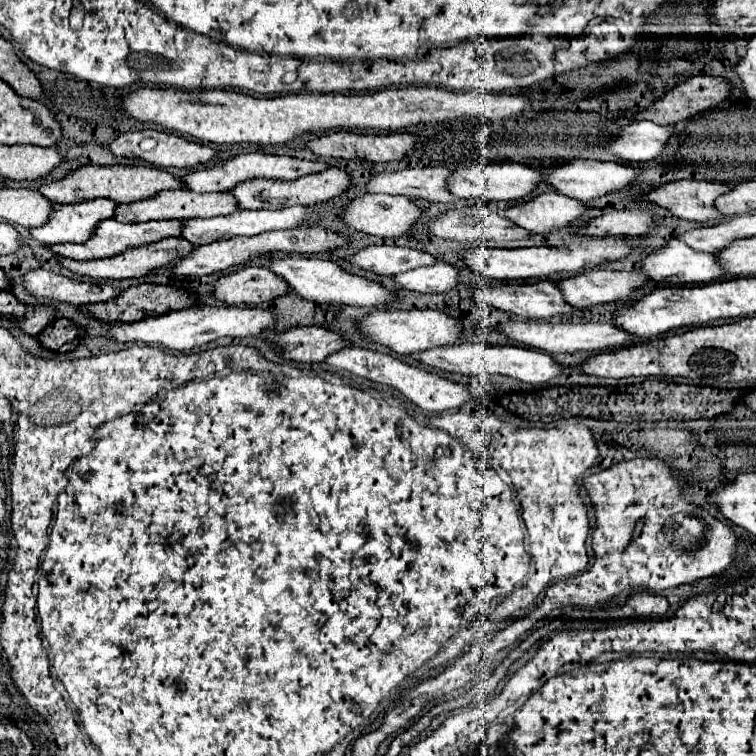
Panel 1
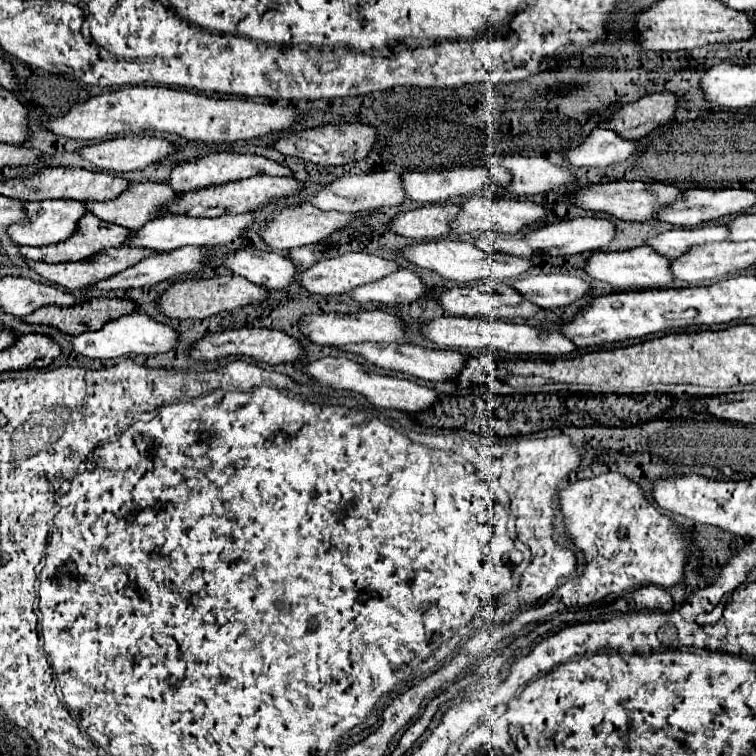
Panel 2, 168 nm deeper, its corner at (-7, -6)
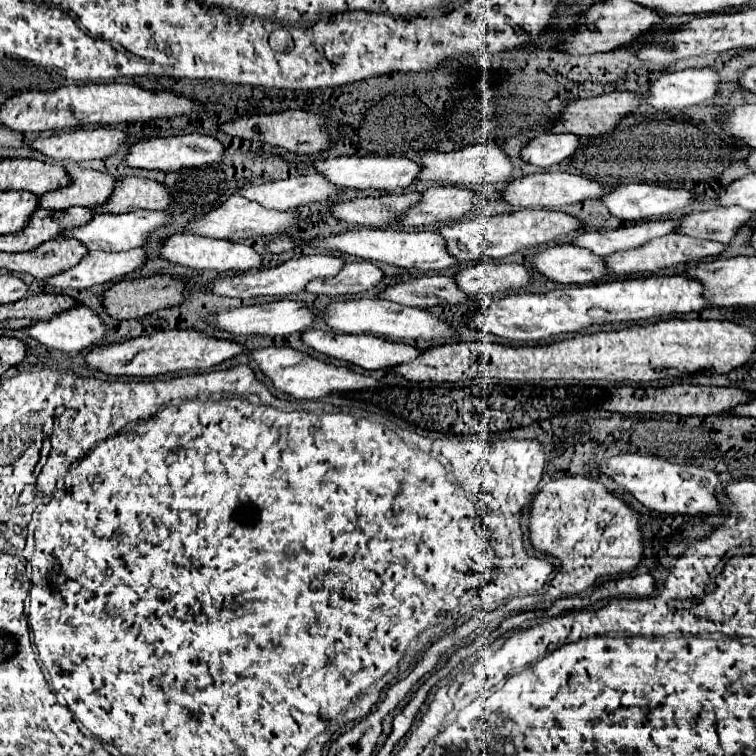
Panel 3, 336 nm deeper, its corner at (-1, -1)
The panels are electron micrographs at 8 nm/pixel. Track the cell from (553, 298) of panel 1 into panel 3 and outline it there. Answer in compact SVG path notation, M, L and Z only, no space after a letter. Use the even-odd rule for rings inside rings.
M423 276L413 278L403 284L389 286L381 298L405 304L405 306L443 306L443 304L465 304L469 294L465 294L453 276Z

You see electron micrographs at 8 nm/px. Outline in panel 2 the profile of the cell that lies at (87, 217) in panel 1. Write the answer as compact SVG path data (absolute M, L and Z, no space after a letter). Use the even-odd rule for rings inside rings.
M55 199L23 203L29 223L13 223L7 227L7 235L17 245L43 247L47 243L59 243L75 231L75 223L85 215L85 207L79 201Z

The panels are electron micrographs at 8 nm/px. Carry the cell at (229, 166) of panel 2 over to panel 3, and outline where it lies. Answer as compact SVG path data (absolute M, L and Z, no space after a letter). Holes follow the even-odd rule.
M187 134L187 136L171 136L171 138L151 138L131 146L127 154L127 166L133 168L149 168L161 172L177 172L183 168L201 168L211 166L213 162L221 162L225 158L225 148L217 138L203 136L203 134Z

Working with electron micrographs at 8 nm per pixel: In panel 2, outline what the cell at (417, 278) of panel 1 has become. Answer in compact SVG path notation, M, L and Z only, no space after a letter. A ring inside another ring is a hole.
M399 269L379 281L365 283L347 291L347 295L357 303L411 303L427 291L425 283L409 269Z

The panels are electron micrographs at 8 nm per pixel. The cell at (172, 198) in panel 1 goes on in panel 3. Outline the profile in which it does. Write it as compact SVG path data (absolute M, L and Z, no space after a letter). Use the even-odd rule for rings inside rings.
M77 162L65 164L67 172L73 178L73 184L61 190L53 190L41 196L39 206L47 210L67 210L71 206L87 206L101 208L109 202L109 194L113 194L113 186L117 186L117 178L111 174L101 174L93 168L85 168Z

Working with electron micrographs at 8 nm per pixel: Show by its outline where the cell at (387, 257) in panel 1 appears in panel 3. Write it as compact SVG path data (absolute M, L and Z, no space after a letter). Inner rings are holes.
M317 254L317 256L301 256L301 258L293 258L287 260L275 268L265 268L265 270L251 270L233 278L225 278L225 280L217 280L211 284L215 294L223 294L223 296L237 296L237 298L253 298L253 296L289 296L295 292L305 290L305 286L311 280L317 278L333 278L341 272L345 260L341 256L333 256L333 254Z

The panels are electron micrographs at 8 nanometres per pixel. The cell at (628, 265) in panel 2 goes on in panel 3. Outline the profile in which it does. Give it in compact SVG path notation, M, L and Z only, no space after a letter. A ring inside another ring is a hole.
M575 244L551 246L537 252L533 264L541 274L559 284L593 284L611 276L605 256L597 256Z

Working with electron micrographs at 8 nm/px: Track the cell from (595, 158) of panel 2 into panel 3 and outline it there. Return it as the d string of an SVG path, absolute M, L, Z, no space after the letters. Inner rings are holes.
M541 134L521 150L521 156L539 168L547 168L571 158L581 146L577 134Z

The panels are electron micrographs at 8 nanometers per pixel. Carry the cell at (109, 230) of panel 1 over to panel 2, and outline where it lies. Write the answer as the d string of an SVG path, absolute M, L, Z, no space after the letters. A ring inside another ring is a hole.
M85 213L69 239L45 247L19 247L19 253L35 261L63 263L69 259L87 259L87 255L103 247L119 247L123 239L127 239L125 227L103 223L99 217Z

